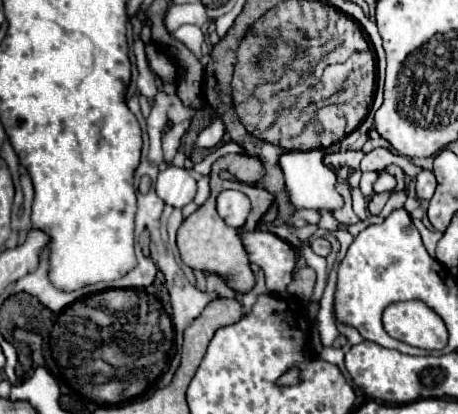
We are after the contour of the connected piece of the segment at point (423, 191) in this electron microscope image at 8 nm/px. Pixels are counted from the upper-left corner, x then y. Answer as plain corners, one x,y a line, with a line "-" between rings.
427,169
421,171
417,175
417,179
415,179
415,193
417,193
417,197
429,201
433,197
433,193
435,193
435,185
437,185
435,175
431,171
427,171

